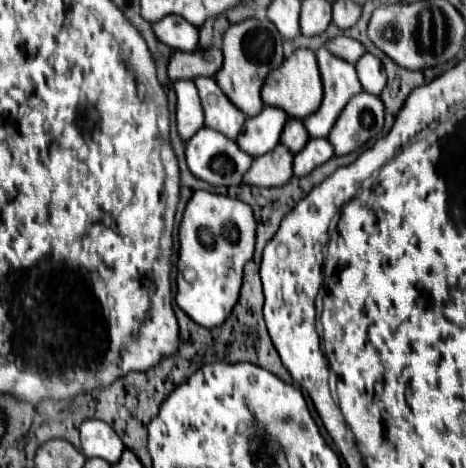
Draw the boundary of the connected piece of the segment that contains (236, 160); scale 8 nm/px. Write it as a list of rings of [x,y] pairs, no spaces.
[[[200,129],[186,145],[186,163],[188,169],[202,181],[208,181],[210,185],[242,185],[244,183],[244,175],[250,169],[254,157],[250,157],[246,151],[238,149],[236,141],[230,141],[228,137],[222,137],[222,133],[214,131],[214,129]]]

